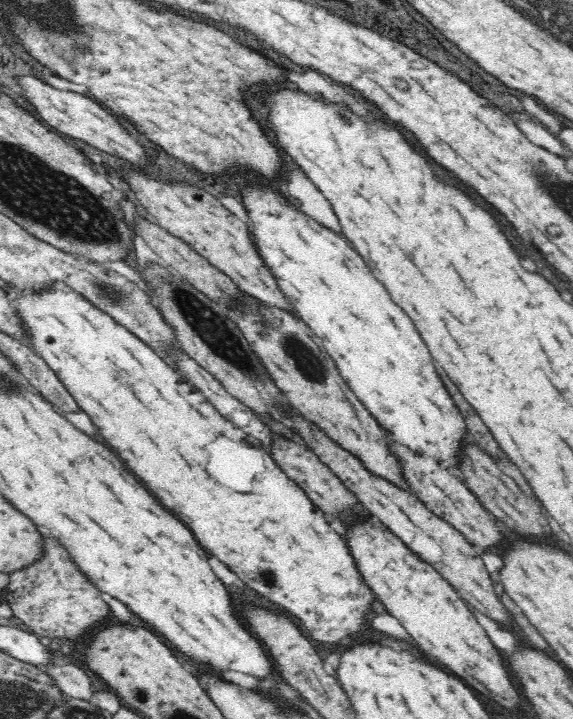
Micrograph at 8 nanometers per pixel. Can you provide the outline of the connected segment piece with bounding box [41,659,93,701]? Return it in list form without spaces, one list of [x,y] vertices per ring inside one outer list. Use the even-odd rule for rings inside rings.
[[[51,659],[50,662],[46,662],[46,666],[41,666],[41,669],[58,685],[64,695],[91,700],[93,694],[91,678],[86,675],[84,669],[80,669],[79,665],[58,664]]]

